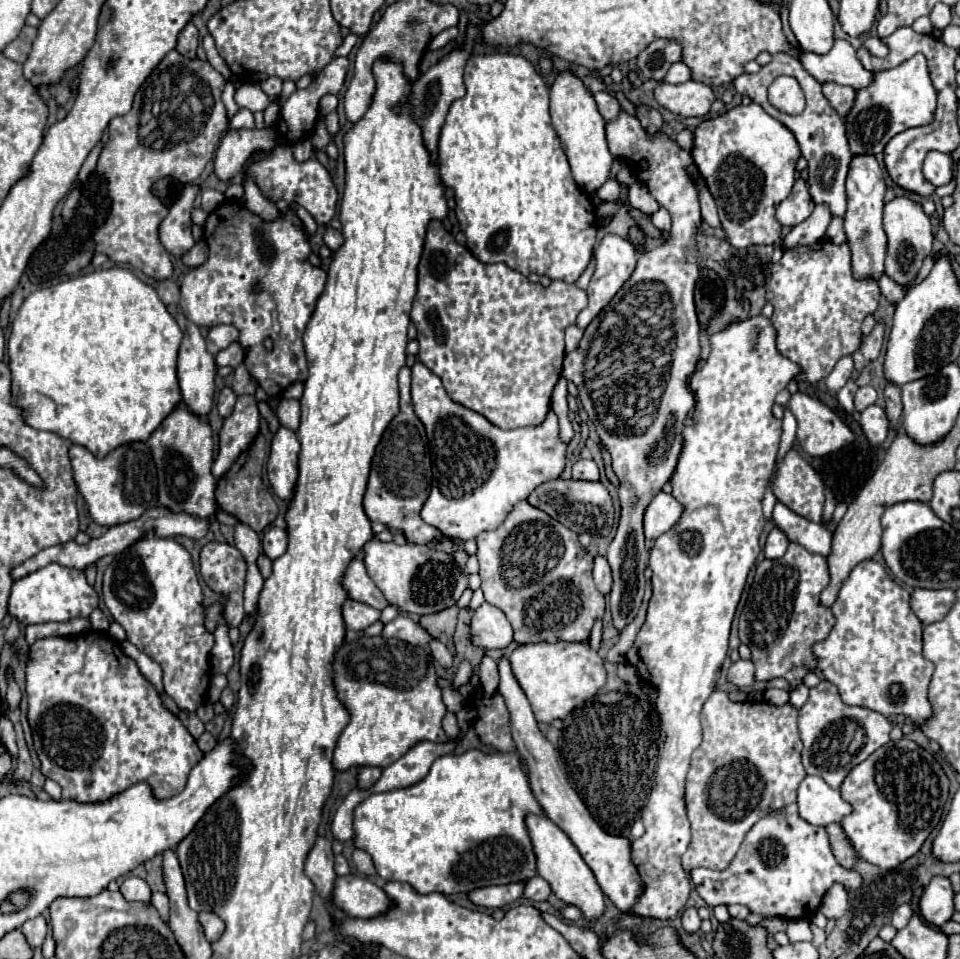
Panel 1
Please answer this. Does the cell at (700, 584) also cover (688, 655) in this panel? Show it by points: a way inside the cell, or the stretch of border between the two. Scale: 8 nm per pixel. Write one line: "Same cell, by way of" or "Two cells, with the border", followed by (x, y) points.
Same cell, by way of (692, 620)

